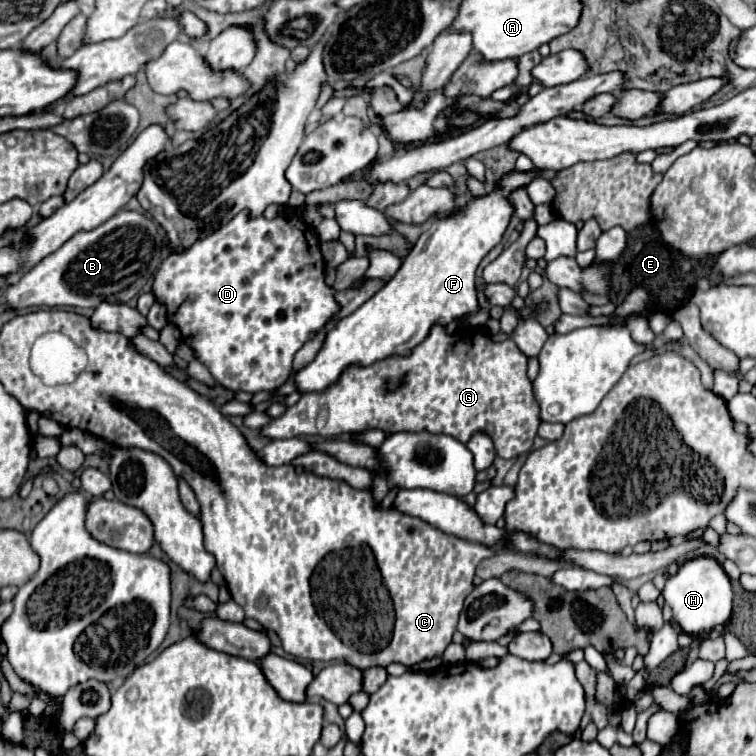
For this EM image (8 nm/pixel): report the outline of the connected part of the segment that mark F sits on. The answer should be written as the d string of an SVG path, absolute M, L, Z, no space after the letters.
M510 170L498 178L492 190L484 196L470 196L468 202L454 214L436 218L430 228L420 234L394 278L382 290L378 290L378 294L366 300L354 314L342 318L326 336L318 356L296 374L294 382L298 390L324 390L338 380L340 372L348 364L368 366L394 354L410 354L410 350L426 338L434 324L446 326L456 318L478 312L474 290L476 268L482 258L502 240L510 218L514 216L510 194L518 188L526 188L538 176L544 176L544 172Z

